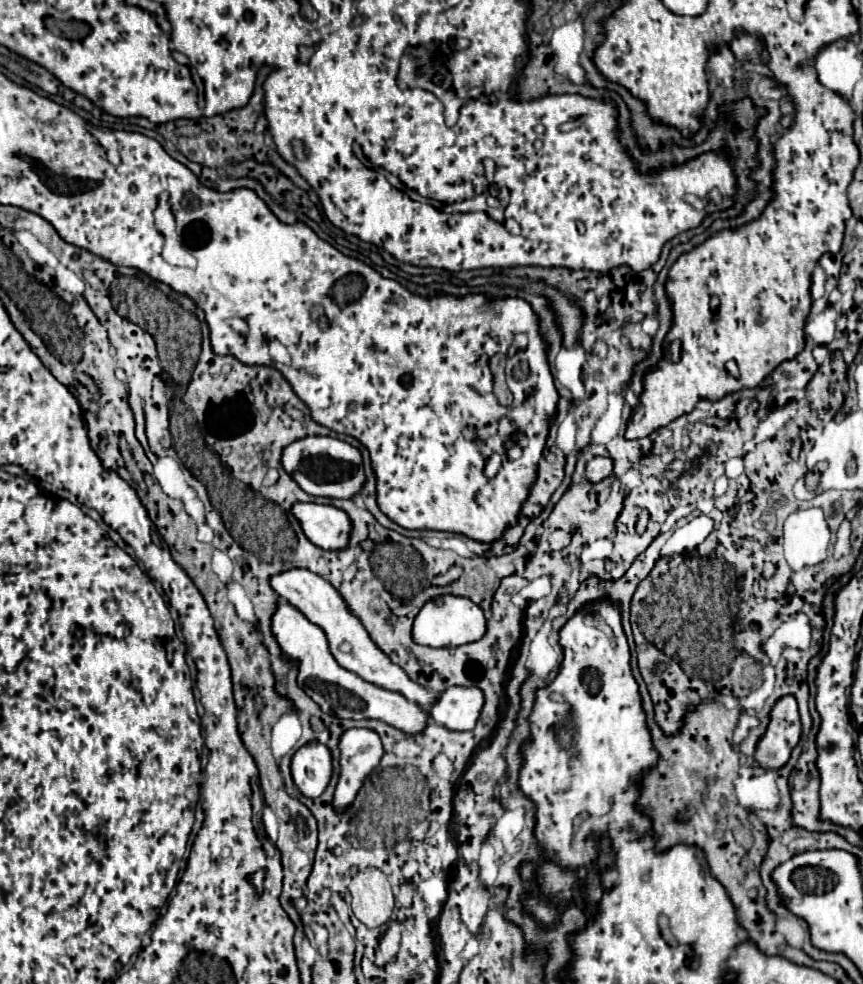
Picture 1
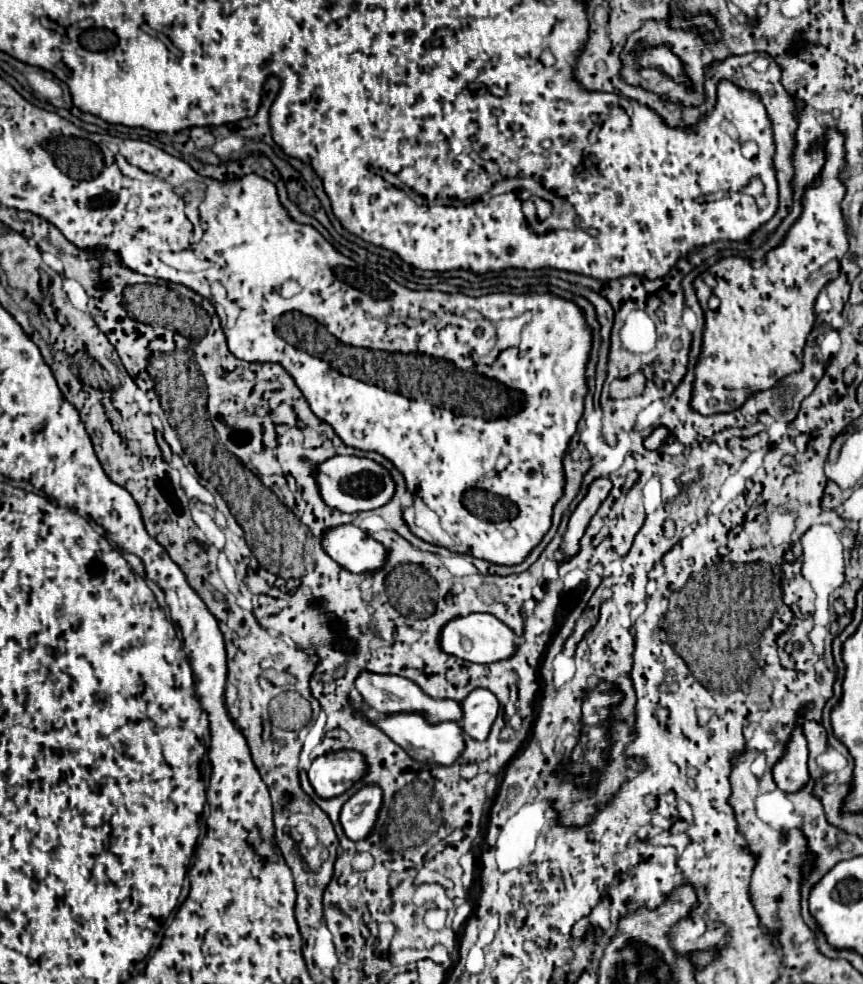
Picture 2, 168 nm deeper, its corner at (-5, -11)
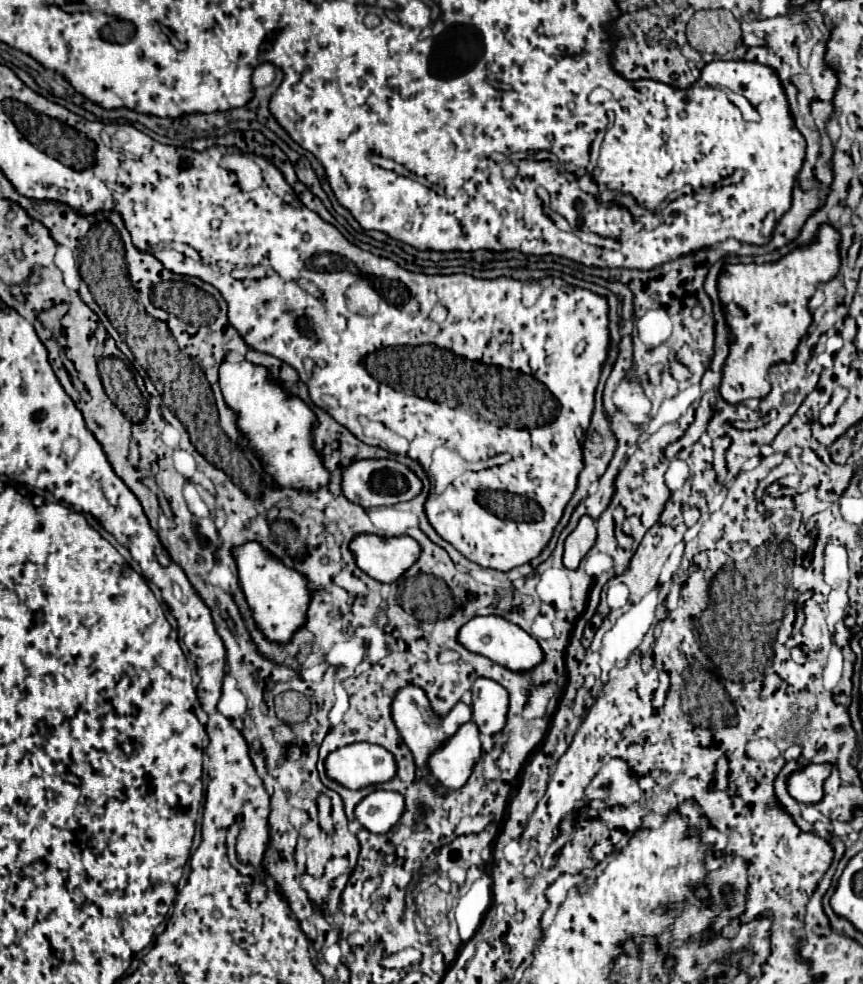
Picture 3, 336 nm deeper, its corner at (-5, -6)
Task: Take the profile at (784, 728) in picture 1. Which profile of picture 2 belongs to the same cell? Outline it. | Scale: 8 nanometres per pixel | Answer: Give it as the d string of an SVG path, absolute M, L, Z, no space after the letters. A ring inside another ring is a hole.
M799 726L795 728L789 740L785 756L775 764L773 778L775 778L775 784L787 794L799 792L809 782L811 776L809 776L809 770L805 768L805 736L801 734Z

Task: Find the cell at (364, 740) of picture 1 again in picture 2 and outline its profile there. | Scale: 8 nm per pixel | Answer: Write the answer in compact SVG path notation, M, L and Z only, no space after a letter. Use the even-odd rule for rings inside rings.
M379 786L361 788L341 810L341 824L351 840L365 840L377 822L383 792Z

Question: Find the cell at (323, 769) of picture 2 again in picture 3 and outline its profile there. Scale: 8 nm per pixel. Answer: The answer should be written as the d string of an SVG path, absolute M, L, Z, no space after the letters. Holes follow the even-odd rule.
M351 743L335 749L325 759L325 773L347 789L389 781L395 775L393 755L373 743Z

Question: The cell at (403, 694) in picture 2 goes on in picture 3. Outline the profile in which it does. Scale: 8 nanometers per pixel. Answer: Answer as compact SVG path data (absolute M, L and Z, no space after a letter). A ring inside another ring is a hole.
M409 683L403 689L399 689L397 695L393 697L391 717L393 717L395 727L403 735L407 747L413 751L417 767L421 767L421 765L425 765L425 755L429 755L429 747L437 747L437 743L441 743L441 739L449 739L449 735L453 735L453 731L457 731L457 727L461 727L461 723L467 723L471 719L471 707L465 705L463 701L459 701L447 715L441 717L433 711L425 691L417 685Z

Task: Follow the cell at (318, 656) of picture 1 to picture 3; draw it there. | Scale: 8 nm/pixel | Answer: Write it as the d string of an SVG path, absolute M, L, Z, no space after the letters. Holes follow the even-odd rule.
M467 721L429 755L427 765L443 787L457 789L465 785L465 779L471 775L471 769L479 757L481 741L477 725Z

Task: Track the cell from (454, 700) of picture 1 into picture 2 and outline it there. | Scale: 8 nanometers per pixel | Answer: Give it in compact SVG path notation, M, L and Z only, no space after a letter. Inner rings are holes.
M477 688L461 702L461 706L465 712L461 720L465 734L475 740L485 740L499 712L497 696L487 688Z

